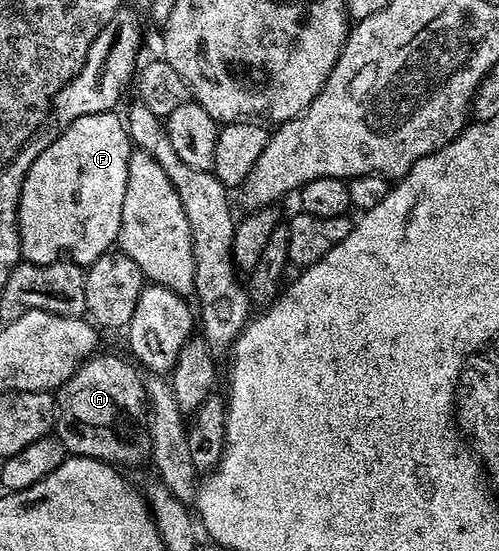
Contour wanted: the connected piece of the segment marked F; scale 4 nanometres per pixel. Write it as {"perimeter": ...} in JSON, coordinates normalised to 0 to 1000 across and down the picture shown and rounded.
{"perimeter":[[[220,201],[154,214],[154,221],[124,234],[74,294],[58,301],[38,368],[38,456],[52,477],[116,479],[138,468],[144,479],[172,483],[232,448],[267,263],[248,212],[230,209],[238,207]]]}

